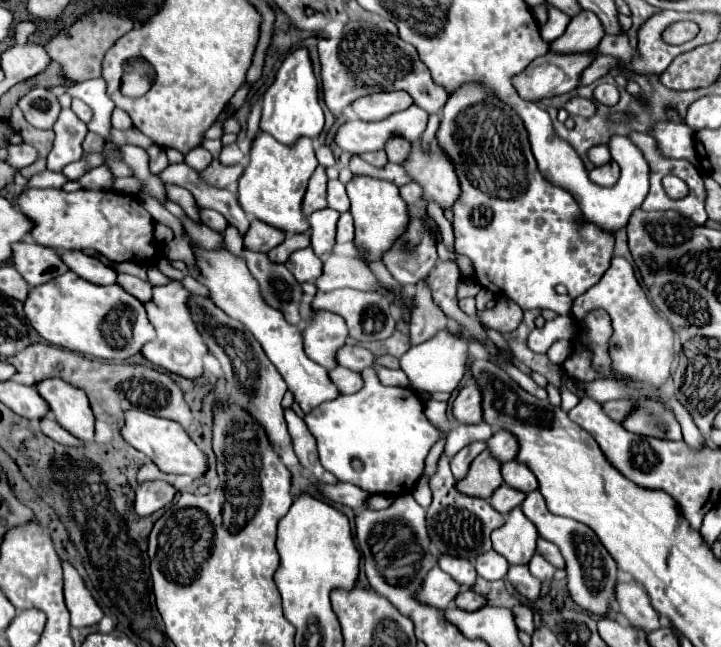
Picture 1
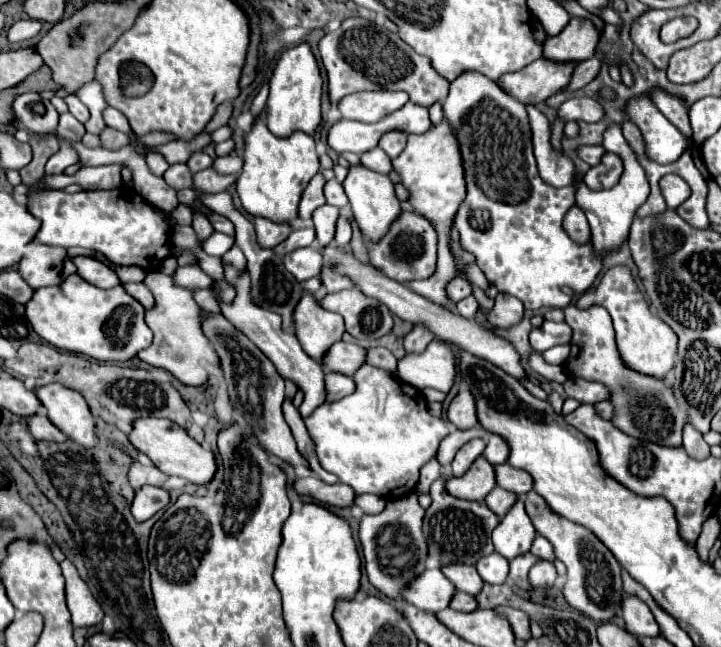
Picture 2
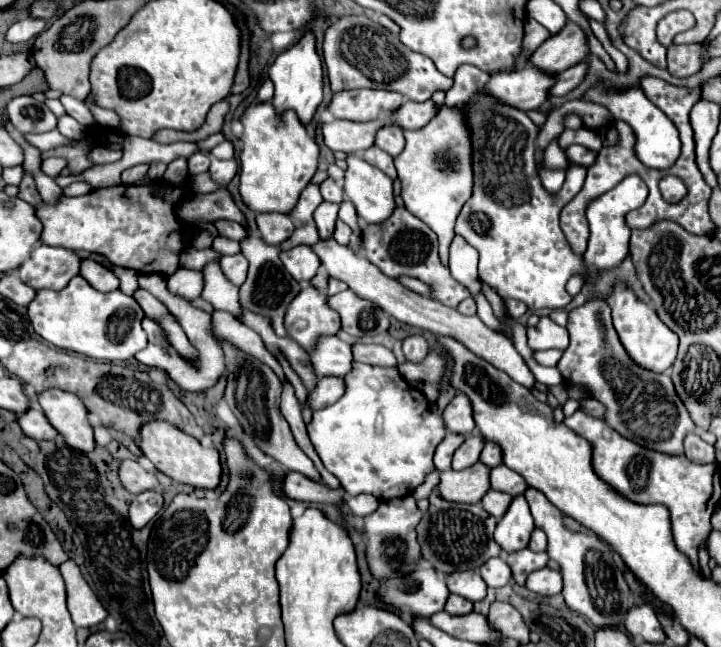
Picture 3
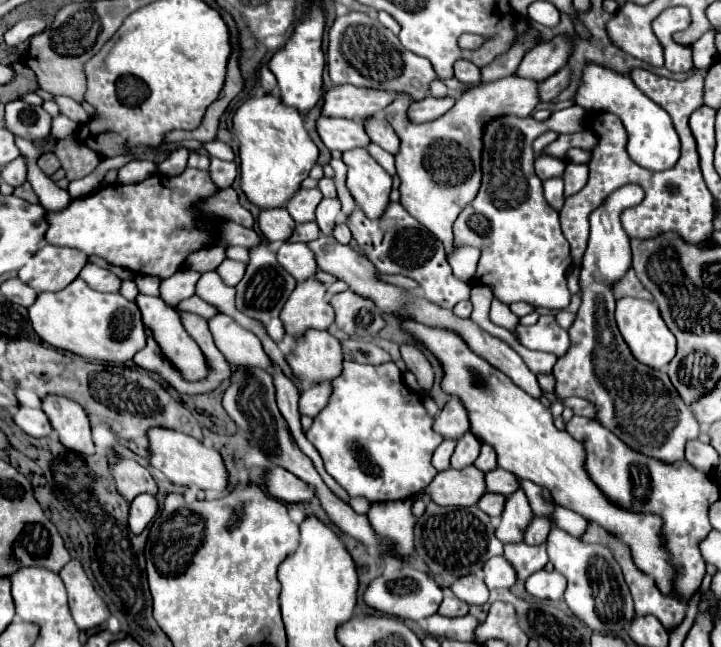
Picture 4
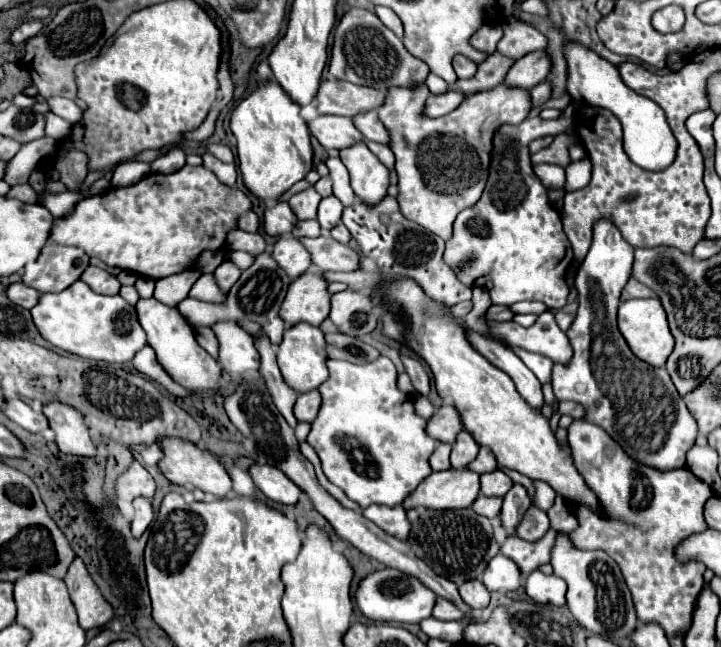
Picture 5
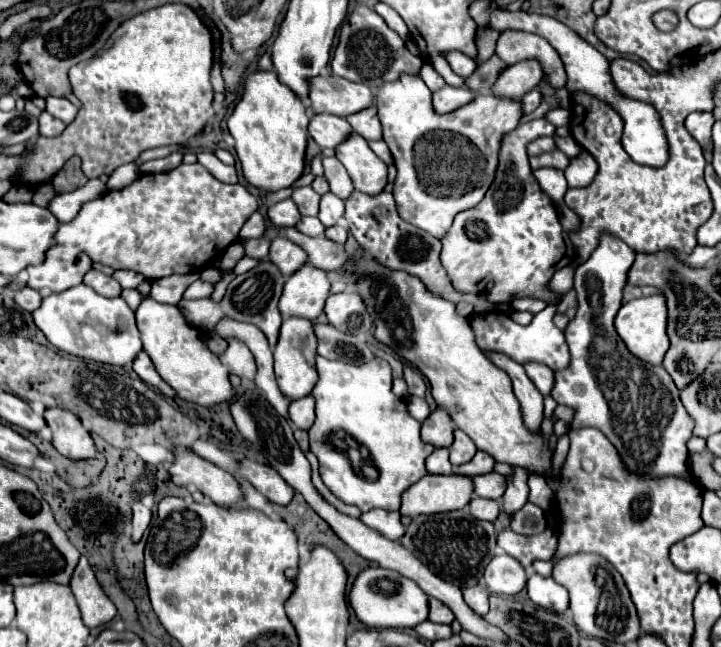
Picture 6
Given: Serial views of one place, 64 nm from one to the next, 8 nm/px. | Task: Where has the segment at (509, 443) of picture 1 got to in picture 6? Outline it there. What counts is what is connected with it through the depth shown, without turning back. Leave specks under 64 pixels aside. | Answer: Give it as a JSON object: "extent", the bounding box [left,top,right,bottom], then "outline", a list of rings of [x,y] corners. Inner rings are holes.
{"extent":[456,450,494,476],"outline":[[[478,450],[476,456],[470,462],[456,468],[456,474],[460,474],[460,476],[476,476],[476,474],[486,474],[492,468],[494,468],[494,458],[490,454],[484,454],[484,452]]]}

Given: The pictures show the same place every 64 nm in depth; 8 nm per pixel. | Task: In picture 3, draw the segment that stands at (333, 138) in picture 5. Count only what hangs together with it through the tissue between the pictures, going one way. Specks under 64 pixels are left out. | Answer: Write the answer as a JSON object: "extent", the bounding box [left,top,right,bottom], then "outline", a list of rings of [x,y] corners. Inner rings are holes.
{"extent":[322,120,386,152],"outline":[[[332,120],[322,124],[324,144],[330,150],[340,152],[364,152],[374,144],[374,132],[386,122],[350,122],[350,120]]]}

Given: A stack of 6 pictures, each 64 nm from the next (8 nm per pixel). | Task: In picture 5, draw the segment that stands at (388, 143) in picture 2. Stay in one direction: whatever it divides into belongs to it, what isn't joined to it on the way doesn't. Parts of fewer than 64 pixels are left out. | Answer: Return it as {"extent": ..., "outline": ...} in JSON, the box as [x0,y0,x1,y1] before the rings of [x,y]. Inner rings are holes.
{"extent":[352,110,388,144],"outline":[[[370,110],[368,114],[358,114],[356,118],[352,118],[352,122],[362,132],[362,136],[366,140],[380,142],[380,144],[388,144],[388,132],[386,132],[384,124],[380,122],[376,110]]]}

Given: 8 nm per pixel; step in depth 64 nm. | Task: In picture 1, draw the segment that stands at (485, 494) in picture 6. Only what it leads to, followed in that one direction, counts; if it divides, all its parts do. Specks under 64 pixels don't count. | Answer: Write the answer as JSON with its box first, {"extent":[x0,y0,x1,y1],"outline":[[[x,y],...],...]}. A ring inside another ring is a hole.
{"extent":[502,460,538,492],"outline":[[[514,460],[502,464],[502,478],[506,486],[512,486],[520,492],[532,492],[538,488],[536,476],[530,472],[530,468]]]}

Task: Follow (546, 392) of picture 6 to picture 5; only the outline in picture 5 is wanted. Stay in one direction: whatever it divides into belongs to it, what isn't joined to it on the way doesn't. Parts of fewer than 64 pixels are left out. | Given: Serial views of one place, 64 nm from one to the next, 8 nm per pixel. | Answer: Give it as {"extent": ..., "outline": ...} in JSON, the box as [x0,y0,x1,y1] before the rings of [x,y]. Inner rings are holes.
{"extent":[514,348,552,384],"outline":[[[520,348],[514,350],[520,360],[532,370],[532,374],[538,378],[540,384],[548,384],[550,382],[550,374],[552,374],[552,360],[548,358],[542,358],[540,354],[532,354],[532,352],[524,352]]]}

